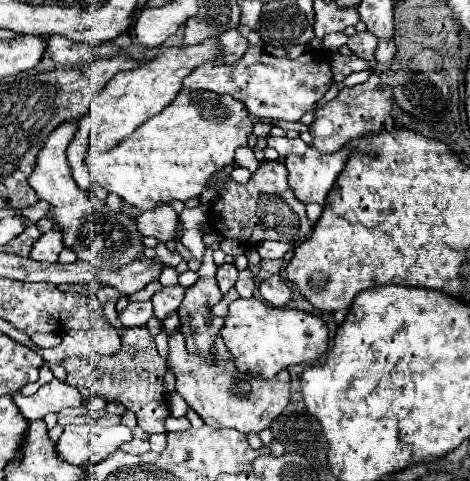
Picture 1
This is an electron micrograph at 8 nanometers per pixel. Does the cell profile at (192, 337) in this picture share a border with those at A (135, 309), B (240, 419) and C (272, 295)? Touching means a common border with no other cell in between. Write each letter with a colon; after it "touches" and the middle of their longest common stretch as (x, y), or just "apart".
A: apart
B: touches (193, 353)
C: apart

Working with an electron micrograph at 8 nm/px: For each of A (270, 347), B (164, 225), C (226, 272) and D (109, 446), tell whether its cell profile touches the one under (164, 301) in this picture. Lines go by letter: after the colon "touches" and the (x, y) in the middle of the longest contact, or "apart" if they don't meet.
A: apart
B: apart
C: apart
D: apart

